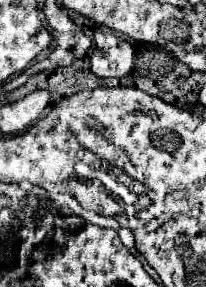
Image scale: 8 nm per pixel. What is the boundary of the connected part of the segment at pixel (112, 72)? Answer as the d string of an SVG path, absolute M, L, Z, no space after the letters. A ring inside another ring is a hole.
M96 31L94 43L96 43L96 49L90 55L90 65L94 75L120 79L132 71L134 47L130 41L120 39L114 33Z

